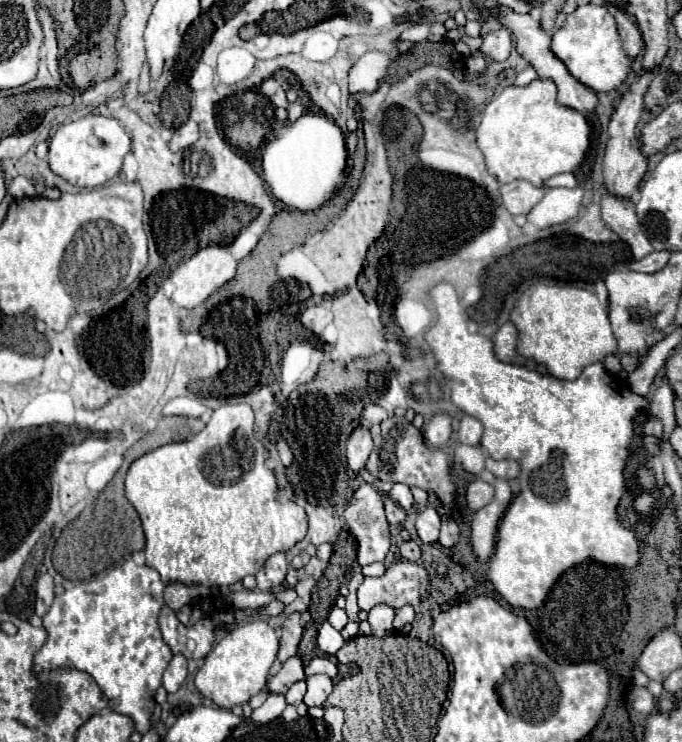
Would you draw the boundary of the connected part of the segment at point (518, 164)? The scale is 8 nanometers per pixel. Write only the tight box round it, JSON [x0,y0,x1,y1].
[477,79,589,187]

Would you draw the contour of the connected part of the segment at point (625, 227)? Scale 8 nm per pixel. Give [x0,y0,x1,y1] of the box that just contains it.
[601,187,653,259]

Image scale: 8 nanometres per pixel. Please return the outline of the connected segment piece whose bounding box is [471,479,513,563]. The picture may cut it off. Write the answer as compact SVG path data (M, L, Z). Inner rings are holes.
M495 479L493 489L495 489L495 499L487 507L479 509L471 523L471 547L473 547L473 555L477 557L479 563L485 563L493 555L499 519L505 513L507 505L511 503L511 497L513 497L509 481Z

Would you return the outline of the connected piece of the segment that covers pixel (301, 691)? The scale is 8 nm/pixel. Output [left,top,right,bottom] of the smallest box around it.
[285,680,306,705]

